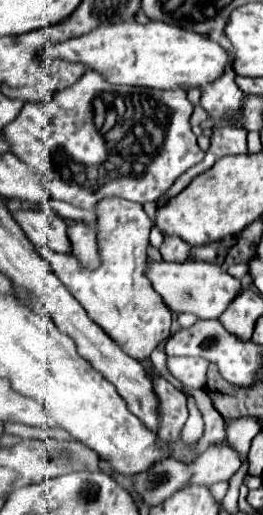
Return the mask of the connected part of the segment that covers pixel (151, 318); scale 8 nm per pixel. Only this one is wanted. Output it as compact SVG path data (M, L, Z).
M106 198L96 206L98 222L96 232L100 242L102 266L94 272L82 270L80 262L68 254L52 254L46 246L38 246L38 254L52 266L58 278L74 294L74 298L84 306L88 316L104 328L104 332L116 340L116 344L132 358L136 358L148 376L162 378L162 374L152 366L150 354L154 348L170 336L172 314L160 300L160 294L152 288L146 278L146 246L152 220L144 214L142 206L136 202L126 202L122 198Z

